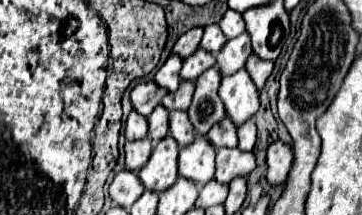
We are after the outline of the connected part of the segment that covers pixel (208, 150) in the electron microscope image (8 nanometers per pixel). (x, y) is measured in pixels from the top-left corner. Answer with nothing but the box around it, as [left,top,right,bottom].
[178,137,216,189]

